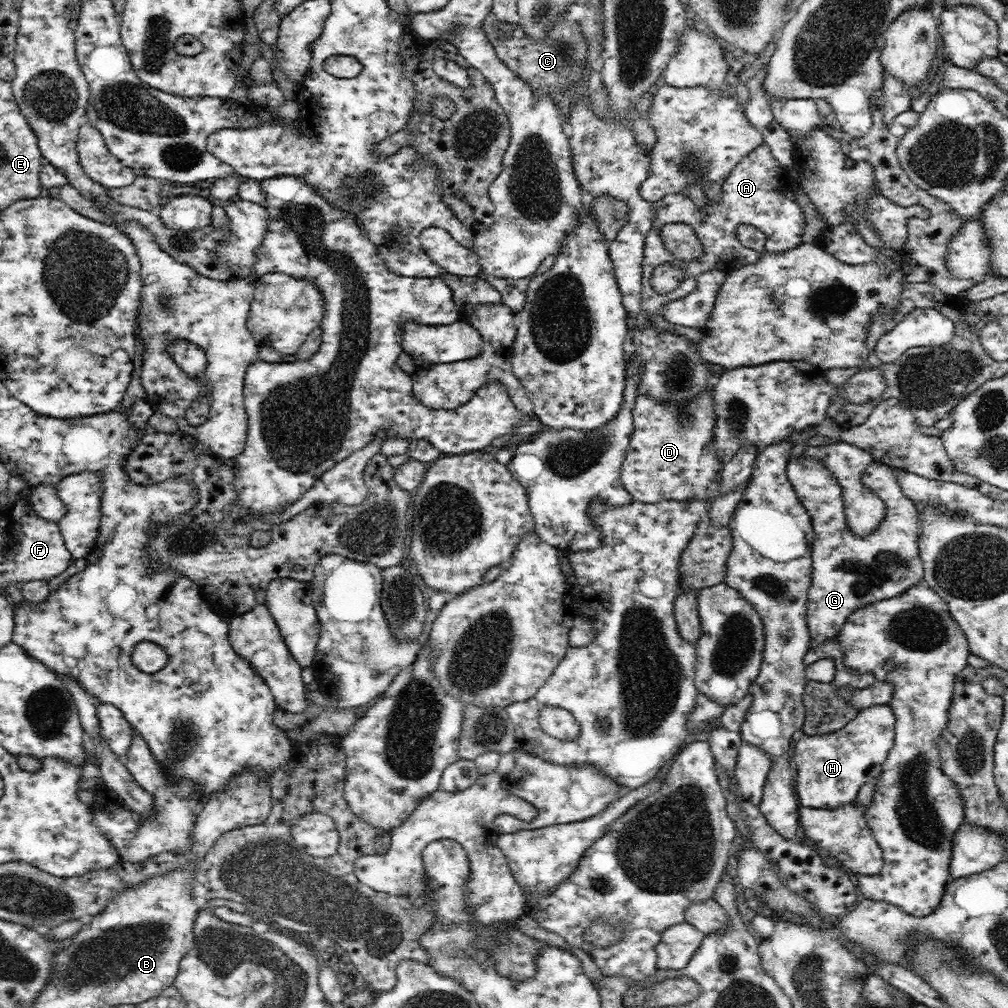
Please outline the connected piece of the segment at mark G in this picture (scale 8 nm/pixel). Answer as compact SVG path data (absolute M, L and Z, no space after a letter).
M803 454L798 458L789 459L787 464L787 477L794 485L796 495L802 501L811 516L810 520L815 535L808 557L812 561L811 585L807 595L807 624L812 638L811 648L819 648L825 639L834 638L846 625L849 616L858 612L860 608L866 608L869 604L896 598L914 588L920 580L923 580L924 565L919 555L919 518L918 510L914 501L906 498L897 481L897 470L887 464L873 461L864 472L862 472L862 483L876 493L886 503L886 517L882 527L876 531L873 540L862 536L856 536L846 524L845 510L843 509L842 487L834 473L818 459L810 459Z

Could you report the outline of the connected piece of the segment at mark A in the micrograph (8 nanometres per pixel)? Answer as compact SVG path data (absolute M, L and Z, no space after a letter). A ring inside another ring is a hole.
M765 143L750 150L748 156L742 159L721 185L721 199L717 203L709 200L712 204L707 209L699 209L689 197L681 192L666 194L662 200L653 203L655 219L646 236L641 266L643 287L640 307L644 320L663 323L663 314L661 314L663 306L690 294L690 291L696 288L698 276L703 272L720 270L730 274L744 265L757 263L764 251L766 253L783 253L798 248L802 244L804 215L802 207L796 199L796 194L787 189L787 184L790 181L788 171L780 167L780 163L772 156L770 147ZM675 222L688 224L697 233L700 243L704 246L704 254L700 258L696 258L692 262L681 261L666 250L662 239L660 239L660 232L665 224ZM740 224L752 224L766 234L766 245L762 252L742 246L737 238L736 229ZM660 264L673 264L685 270L685 279L672 292L660 294L654 290L650 283L652 270Z

